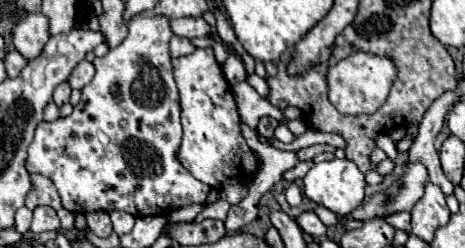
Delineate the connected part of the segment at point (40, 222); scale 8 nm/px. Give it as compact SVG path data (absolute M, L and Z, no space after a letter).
M38 206L34 210L34 218L30 226L32 232L46 232L46 230L58 230L58 228L60 228L60 220L50 206Z

